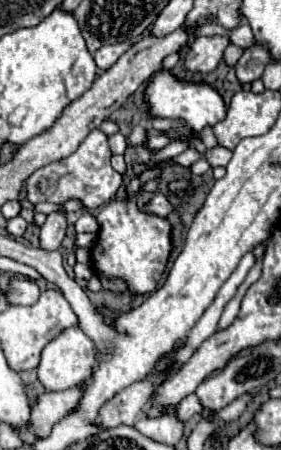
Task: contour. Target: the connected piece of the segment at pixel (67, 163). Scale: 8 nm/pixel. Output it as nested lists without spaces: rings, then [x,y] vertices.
[[[94,128],[74,154],[38,168],[26,180],[24,186],[26,186],[28,200],[32,204],[38,204],[38,202],[64,204],[68,200],[80,200],[86,210],[94,210],[94,208],[110,202],[114,198],[114,194],[118,192],[118,188],[122,186],[122,176],[112,170],[110,156],[112,156],[112,152],[108,148],[106,134],[98,128]]]

